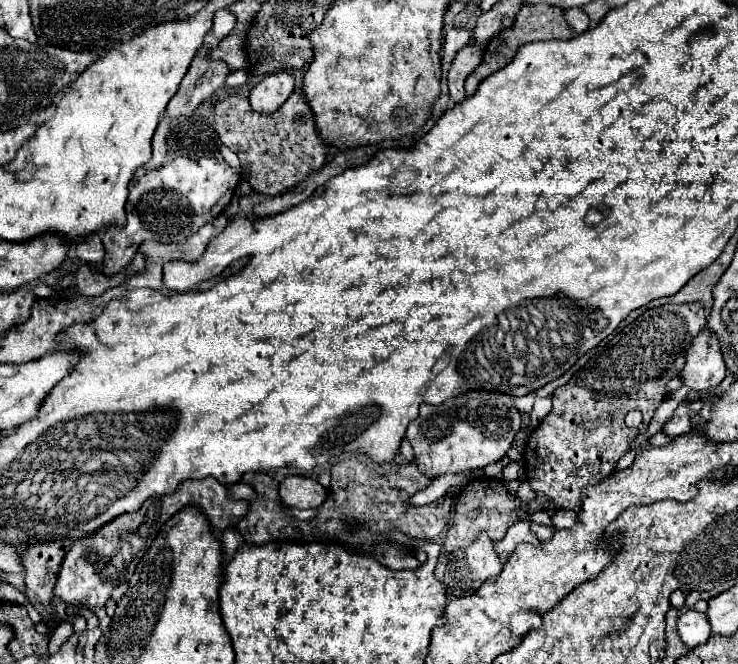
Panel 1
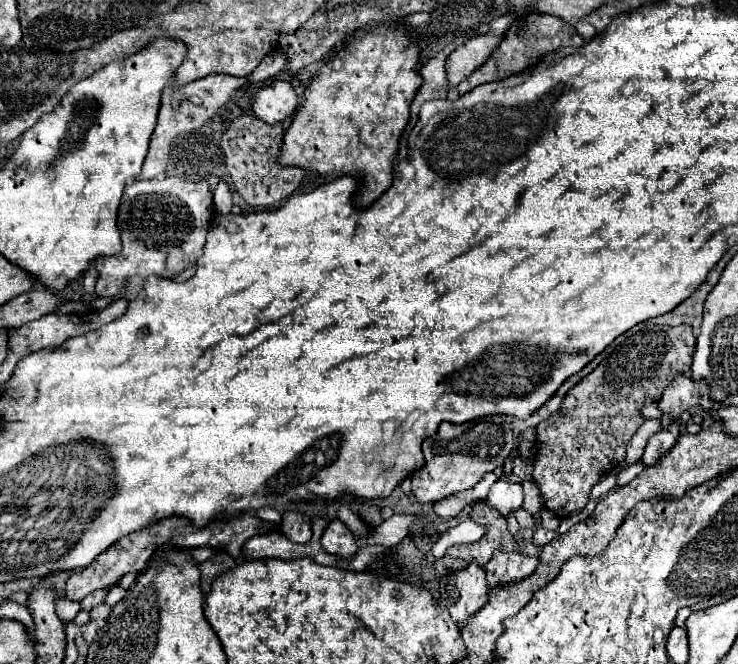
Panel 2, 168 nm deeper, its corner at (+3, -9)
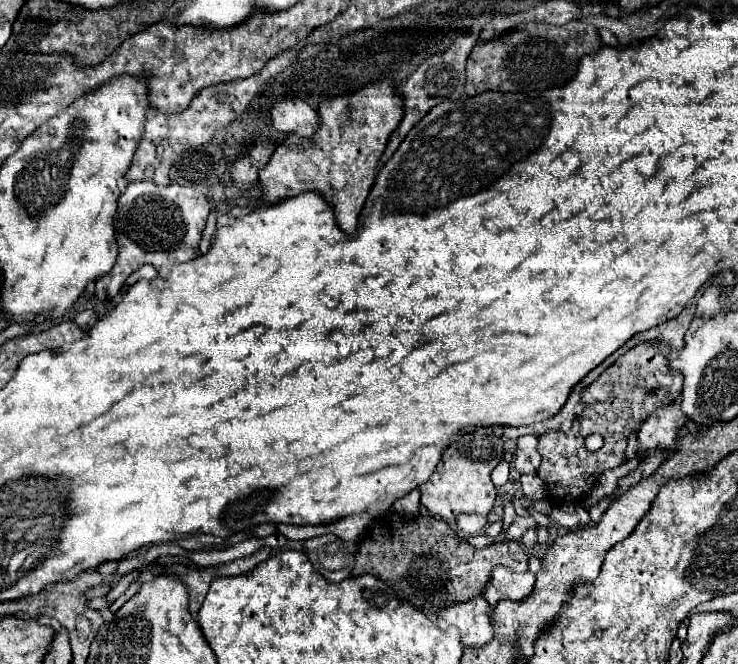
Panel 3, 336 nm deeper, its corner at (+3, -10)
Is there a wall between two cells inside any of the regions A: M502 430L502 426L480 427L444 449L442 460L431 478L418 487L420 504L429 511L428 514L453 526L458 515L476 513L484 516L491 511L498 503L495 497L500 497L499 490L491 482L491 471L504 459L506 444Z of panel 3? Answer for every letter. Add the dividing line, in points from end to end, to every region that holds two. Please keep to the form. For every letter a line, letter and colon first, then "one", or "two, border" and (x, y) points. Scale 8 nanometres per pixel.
A: one

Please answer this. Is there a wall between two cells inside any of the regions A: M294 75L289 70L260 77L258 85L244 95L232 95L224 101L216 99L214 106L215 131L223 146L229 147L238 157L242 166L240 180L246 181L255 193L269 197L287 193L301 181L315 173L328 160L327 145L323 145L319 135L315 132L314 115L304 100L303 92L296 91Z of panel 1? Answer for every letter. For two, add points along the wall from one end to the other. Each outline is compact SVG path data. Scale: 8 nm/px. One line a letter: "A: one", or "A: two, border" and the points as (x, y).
A: two, border (295, 91), (274, 111), (269, 113), (260, 113), (255, 110), (250, 105), (247, 94)

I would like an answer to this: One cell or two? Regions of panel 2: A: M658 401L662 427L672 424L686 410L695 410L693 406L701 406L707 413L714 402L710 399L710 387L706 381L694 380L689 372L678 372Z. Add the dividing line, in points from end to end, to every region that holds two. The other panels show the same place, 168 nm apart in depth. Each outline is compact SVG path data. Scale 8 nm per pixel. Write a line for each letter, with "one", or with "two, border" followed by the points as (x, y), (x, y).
A: one

